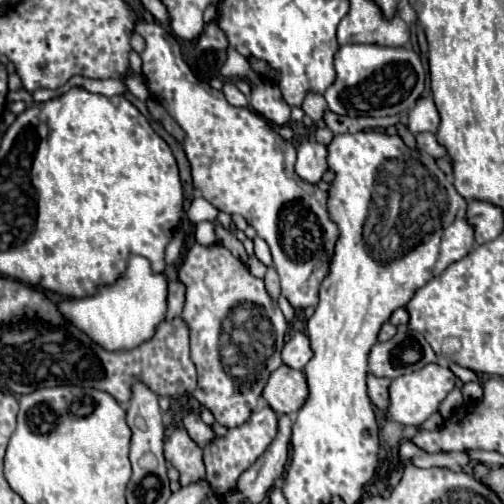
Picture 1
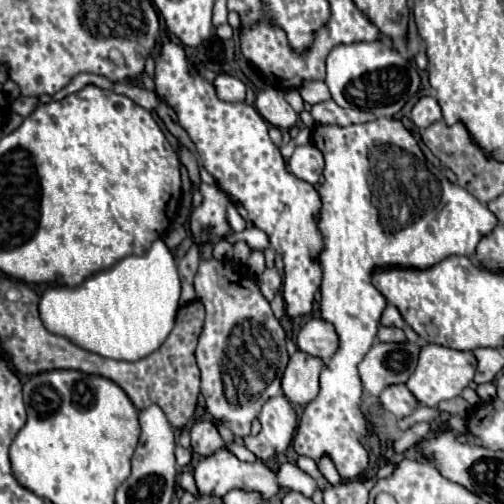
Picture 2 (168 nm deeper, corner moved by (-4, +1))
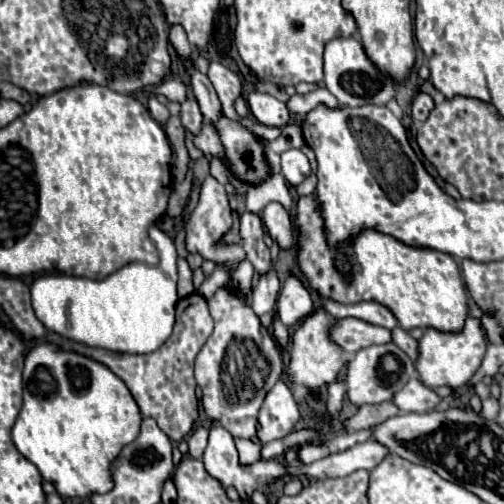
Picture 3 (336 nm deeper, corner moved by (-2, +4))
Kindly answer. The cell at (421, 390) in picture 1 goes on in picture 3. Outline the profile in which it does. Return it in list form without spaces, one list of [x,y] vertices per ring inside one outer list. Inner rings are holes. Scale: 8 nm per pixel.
[[[469,315],[465,319],[465,329],[461,329],[461,331],[443,333],[433,327],[429,327],[425,331],[427,333],[419,341],[419,359],[415,363],[421,381],[433,389],[441,387],[441,385],[455,389],[455,387],[467,383],[473,377],[473,373],[481,367],[481,361],[483,361],[483,355],[487,349],[487,339],[483,335],[481,321]]]

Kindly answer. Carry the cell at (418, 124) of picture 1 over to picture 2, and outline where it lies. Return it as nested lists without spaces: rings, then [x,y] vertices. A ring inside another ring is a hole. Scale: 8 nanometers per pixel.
[[[423,96],[415,108],[411,110],[411,120],[417,128],[427,128],[431,126],[433,122],[439,122],[443,116],[441,116],[441,108],[439,108],[439,102],[431,96]]]

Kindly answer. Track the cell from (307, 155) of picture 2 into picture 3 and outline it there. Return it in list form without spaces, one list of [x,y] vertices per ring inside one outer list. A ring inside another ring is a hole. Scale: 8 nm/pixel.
[[[287,149],[285,153],[281,153],[281,173],[289,181],[289,185],[297,187],[311,173],[309,159],[301,149]]]

